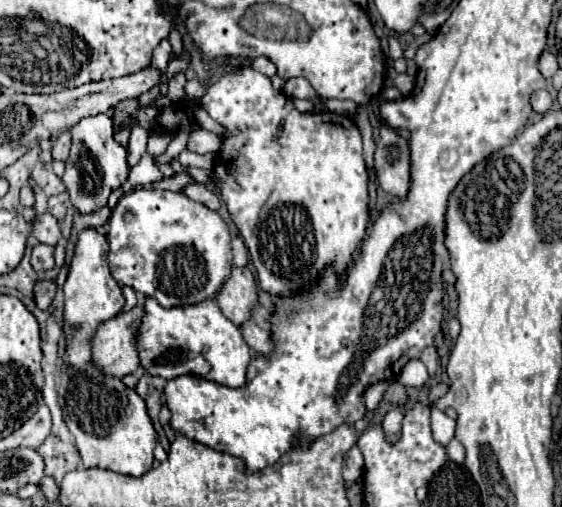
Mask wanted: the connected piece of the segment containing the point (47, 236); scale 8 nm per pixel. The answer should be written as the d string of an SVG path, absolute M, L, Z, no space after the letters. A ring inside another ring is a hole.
M38 214L34 218L32 236L42 244L56 246L58 240L62 238L62 232L60 232L60 226L58 226L58 222L56 222L56 218L52 214Z

